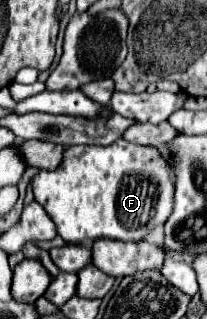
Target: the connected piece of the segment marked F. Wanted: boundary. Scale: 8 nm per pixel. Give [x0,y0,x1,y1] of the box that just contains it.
[31,139,175,243]

